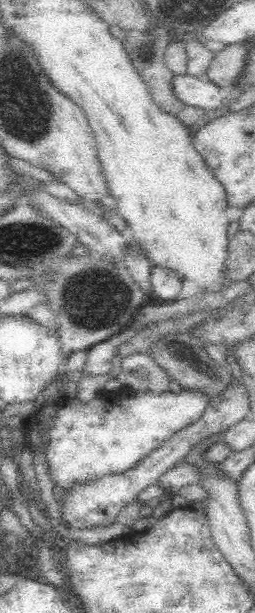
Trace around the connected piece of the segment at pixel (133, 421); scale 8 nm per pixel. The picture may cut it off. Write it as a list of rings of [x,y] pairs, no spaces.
[[[123,388],[116,393],[105,393],[90,403],[63,399],[59,404],[55,424],[48,432],[49,440],[46,444],[49,473],[53,482],[56,486],[68,487],[78,479],[92,479],[102,473],[118,473],[132,467],[144,455],[160,449],[169,437],[197,423],[208,404],[204,395],[188,390],[182,390],[181,393],[153,395]]]

